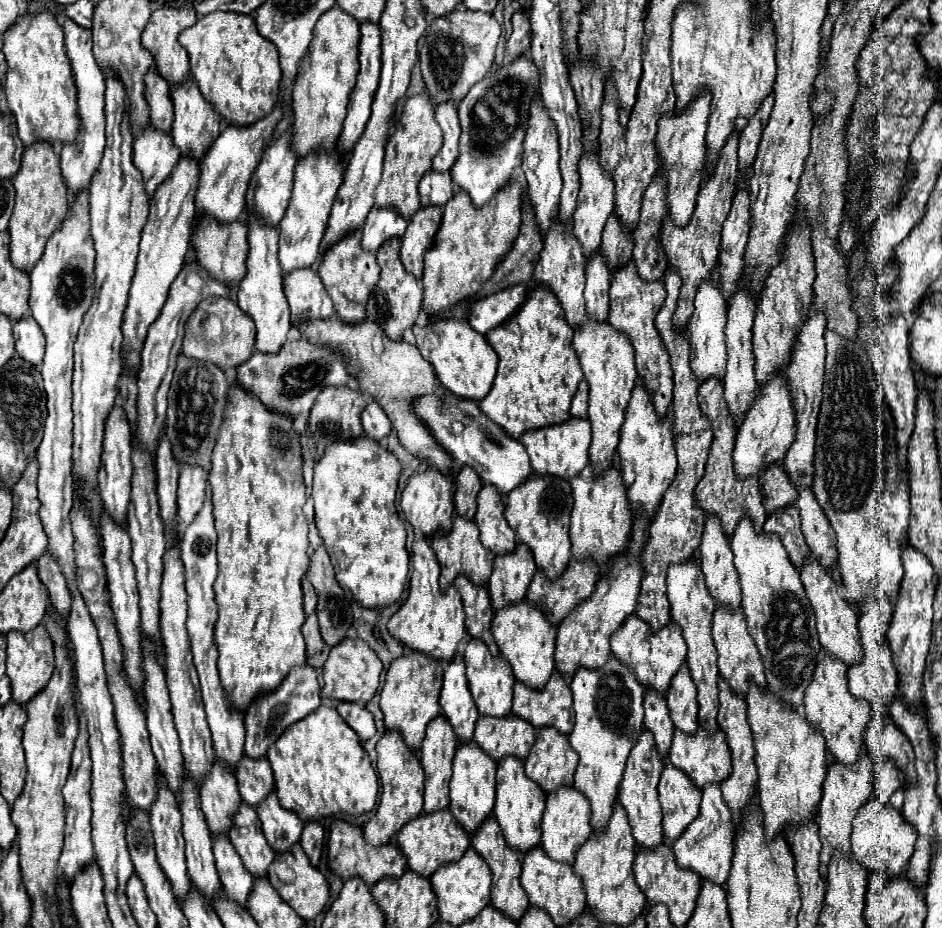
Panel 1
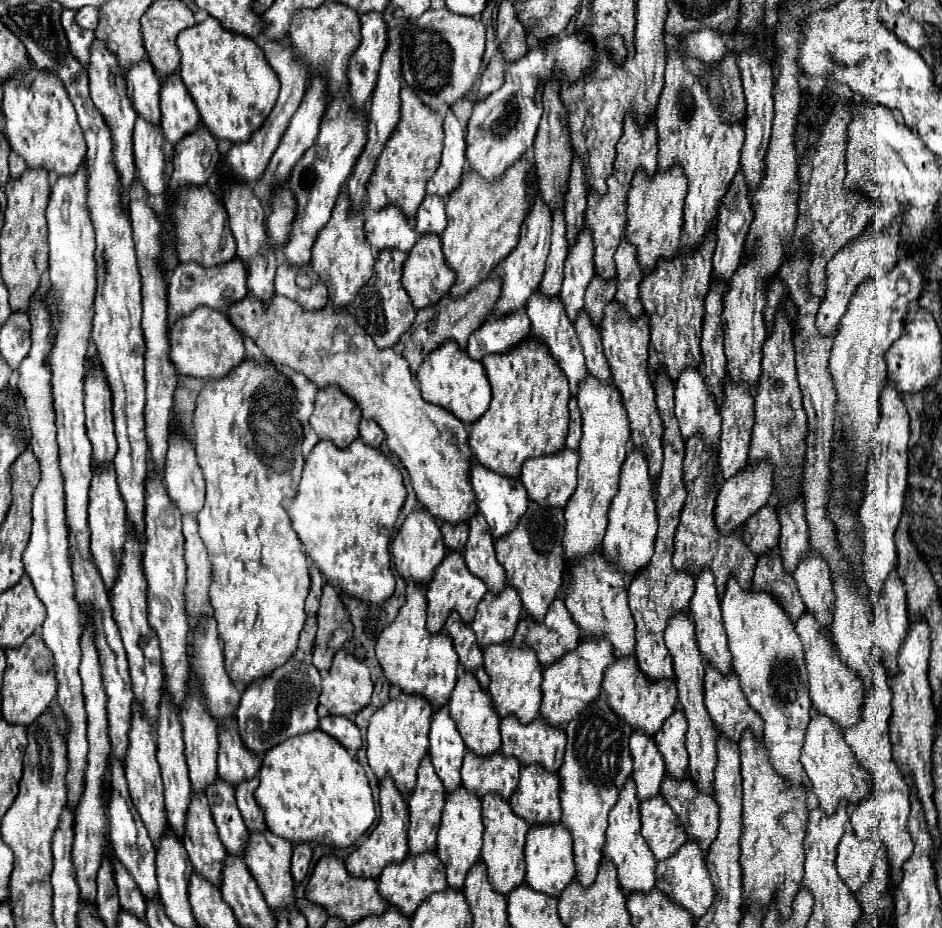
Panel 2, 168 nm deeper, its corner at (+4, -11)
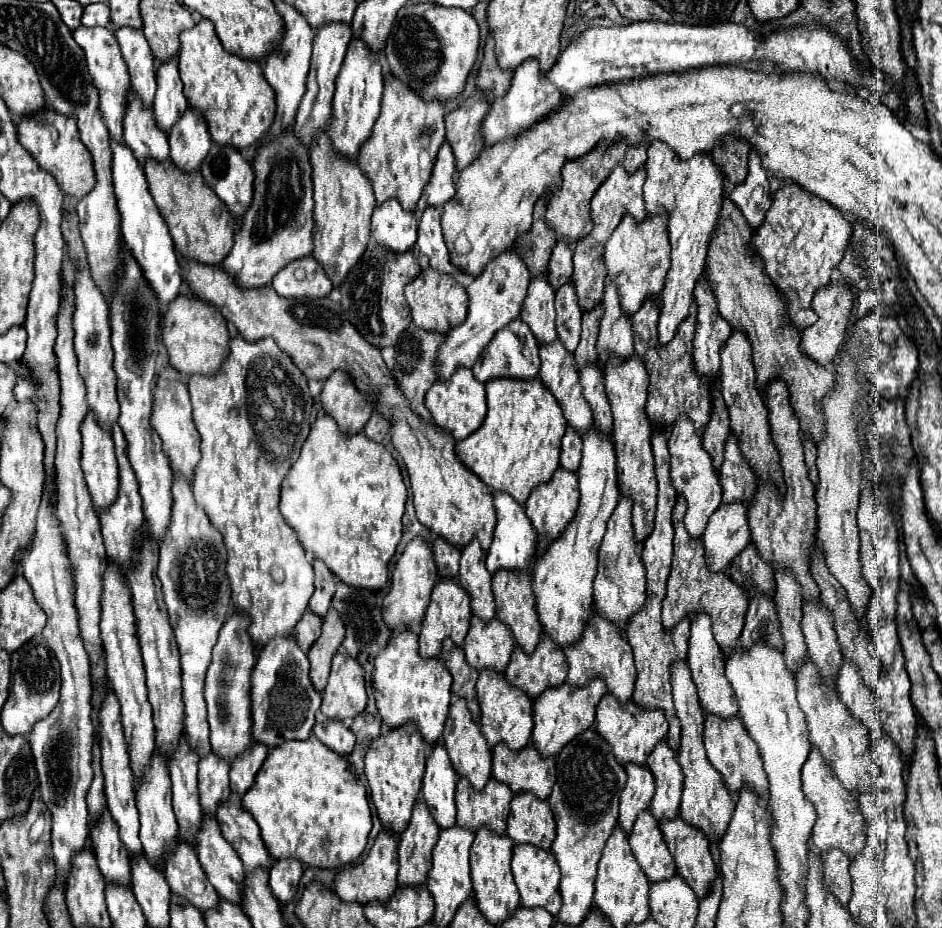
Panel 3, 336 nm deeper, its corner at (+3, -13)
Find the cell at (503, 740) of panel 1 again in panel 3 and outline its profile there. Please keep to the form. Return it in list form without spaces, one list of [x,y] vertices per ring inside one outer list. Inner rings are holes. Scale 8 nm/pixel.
[[[461,777],[457,781],[457,823],[477,831],[481,825],[487,825],[495,833],[505,833],[507,817],[509,817],[509,803],[513,793],[507,785],[499,781],[487,781],[481,793],[473,791],[469,781]]]

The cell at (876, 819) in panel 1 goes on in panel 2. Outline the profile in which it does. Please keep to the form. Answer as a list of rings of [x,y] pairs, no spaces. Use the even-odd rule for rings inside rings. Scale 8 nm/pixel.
[[[854,831],[842,835],[836,851],[838,851],[836,857],[838,875],[850,887],[850,891],[862,889],[876,865],[884,871],[888,869],[888,865],[884,863],[884,851],[876,843],[870,841],[860,843],[854,837]]]

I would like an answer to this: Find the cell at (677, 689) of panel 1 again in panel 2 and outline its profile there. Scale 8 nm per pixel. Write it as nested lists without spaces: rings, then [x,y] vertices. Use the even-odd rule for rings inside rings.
[[[676,707],[674,715],[670,715],[664,721],[664,727],[654,735],[656,747],[664,759],[666,775],[670,775],[672,779],[678,779],[678,781],[684,779],[686,767],[688,767],[688,753],[684,747],[684,731],[686,731],[684,713],[680,711],[680,707]]]

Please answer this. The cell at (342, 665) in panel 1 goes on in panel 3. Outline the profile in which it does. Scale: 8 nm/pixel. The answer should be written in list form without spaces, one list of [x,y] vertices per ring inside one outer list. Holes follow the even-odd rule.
[[[335,653],[329,683],[323,689],[323,715],[349,723],[367,707],[367,689],[361,665],[349,657]]]

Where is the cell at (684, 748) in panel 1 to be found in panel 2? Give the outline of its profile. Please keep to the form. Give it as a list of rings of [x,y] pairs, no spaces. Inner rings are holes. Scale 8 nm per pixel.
[[[666,777],[660,795],[682,823],[686,839],[696,841],[700,851],[706,855],[718,831],[718,803],[714,797],[696,791],[696,787],[692,787],[692,779],[688,777],[680,783],[672,783],[672,779]]]

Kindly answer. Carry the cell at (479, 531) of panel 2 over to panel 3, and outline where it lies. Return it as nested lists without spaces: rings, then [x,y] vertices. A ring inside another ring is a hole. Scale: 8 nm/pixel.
[[[477,537],[461,549],[461,569],[459,583],[471,595],[473,615],[489,621],[495,617],[493,609],[493,589],[491,589],[491,573],[485,569],[485,553],[477,541]]]

